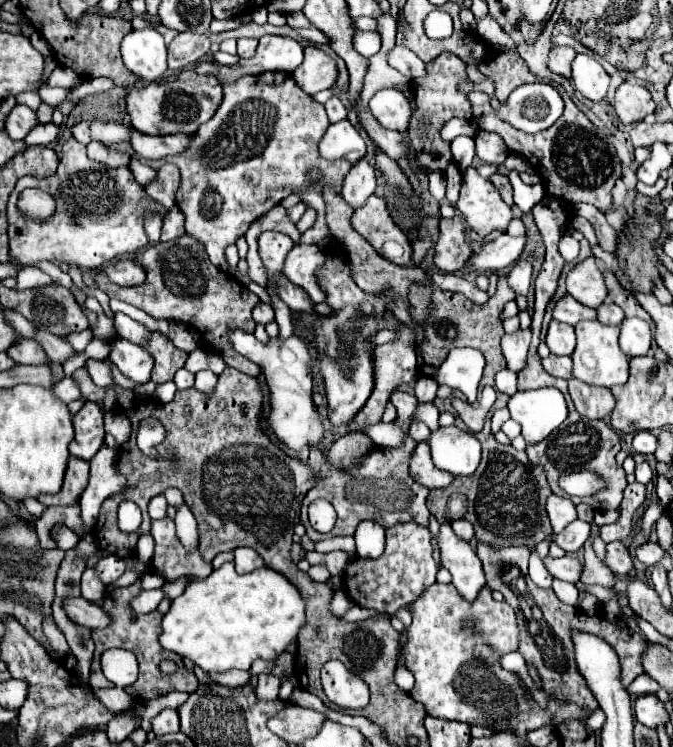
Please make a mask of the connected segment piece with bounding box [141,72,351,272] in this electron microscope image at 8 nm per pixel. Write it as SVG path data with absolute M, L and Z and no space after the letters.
M265 72L259 76L243 76L223 86L223 102L217 114L209 122L201 124L201 128L191 140L191 146L185 152L161 160L141 158L141 162L155 170L159 170L165 162L171 162L179 168L181 184L176 192L176 203L185 214L185 230L191 238L199 240L205 246L209 260L217 268L227 272L229 266L225 262L225 248L229 244L235 244L245 234L245 230L253 224L253 220L261 218L261 214L277 206L285 196L301 194L307 188L305 170L319 168L323 172L323 178L317 182L321 192L323 192L323 184L333 186L337 194L341 192L341 184L351 164L347 160L329 162L319 156L317 144L327 128L329 128L329 118L325 114L323 104L307 96L297 86L291 74Z

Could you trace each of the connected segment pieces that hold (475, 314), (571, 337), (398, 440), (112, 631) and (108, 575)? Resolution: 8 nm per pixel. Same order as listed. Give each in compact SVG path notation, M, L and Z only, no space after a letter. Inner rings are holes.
M507 276L499 278L497 292L485 304L473 304L469 298L465 298L463 294L457 294L457 292L435 290L433 292L431 322L427 326L425 340L421 342L421 346L417 349L417 367L421 375L431 376L446 359L451 348L455 348L455 346L469 346L469 348L477 348L487 358L487 366L484 368L480 388L485 386L495 387L495 374L505 368L505 358L503 358L501 346L499 346L501 336L505 332L503 332L503 324L499 320L499 312L503 310L503 306L509 300L513 300L513 290L507 286Z
M551 320L545 342L553 354L571 356L575 350L575 330L569 324L561 324L557 320Z
M397 422L375 424L367 430L367 436L381 448L399 448L405 440L405 430Z
M137 578L135 584L125 586L125 588L115 588L113 592L109 592L109 594L105 596L105 600L103 600L103 610L113 618L113 622L111 622L111 626L107 626L105 630L93 630L95 656L93 656L93 662L91 662L89 686L91 686L91 688L113 688L113 682L109 682L109 680L103 676L103 672L101 672L101 662L99 662L99 660L101 660L101 654L103 654L105 650L109 650L109 648L125 648L125 650L131 650L131 652L137 656L137 662L139 662L139 678L137 678L137 682L125 688L125 692L134 696L137 701L147 702L147 700L151 700L151 698L165 696L169 694L169 692L173 692L173 690L179 690L179 692L195 692L197 686L199 686L195 674L185 668L183 660L181 660L177 654L173 654L171 650L165 650L165 648L159 644L159 640L157 640L157 638L161 636L161 618L163 618L163 614L161 614L159 610L147 612L147 614L135 614L135 612L131 610L131 600L133 600L137 594L141 594L141 590L143 590L143 588L141 588L141 580ZM165 658L177 662L179 670L177 670L175 674L169 674L169 676L161 674L159 662L165 660Z
M109 556L109 558L103 558L97 562L95 566L99 578L107 584L113 584L125 570L127 570L127 564L123 558L117 558L117 556Z

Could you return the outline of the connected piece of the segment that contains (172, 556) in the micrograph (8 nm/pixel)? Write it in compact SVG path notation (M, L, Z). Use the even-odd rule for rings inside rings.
M171 518L153 520L151 536L155 538L155 556L151 560L151 570L165 576L169 582L181 576L193 576L201 580L213 572L211 564L207 564L199 552L187 552L183 548Z

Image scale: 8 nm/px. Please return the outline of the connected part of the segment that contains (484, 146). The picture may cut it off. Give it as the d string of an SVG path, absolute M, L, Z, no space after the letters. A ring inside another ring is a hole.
M479 130L475 136L475 150L485 164L493 164L493 166L503 164L503 160L509 155L509 150L499 134L483 132L483 130Z

